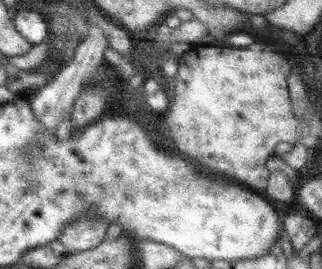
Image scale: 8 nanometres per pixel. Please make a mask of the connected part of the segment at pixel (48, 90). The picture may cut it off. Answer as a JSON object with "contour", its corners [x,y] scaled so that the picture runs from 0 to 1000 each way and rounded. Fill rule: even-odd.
{"contour":[[[273,93],[273,115],[267,119],[267,145],[255,145],[248,164],[236,167],[236,178],[220,204],[214,234],[189,245],[171,271],[165,271],[127,323],[127,331],[109,338],[90,364],[96,416],[109,424],[109,439],[127,454],[134,476],[146,476],[146,491],[158,498],[174,491],[177,454],[217,424],[220,394],[233,379],[233,364],[252,342],[252,327],[261,323],[264,290],[276,283],[283,260],[295,245],[307,245],[320,219],[320,182],[335,175],[329,145],[329,123],[317,115],[317,100],[304,93]]]}

